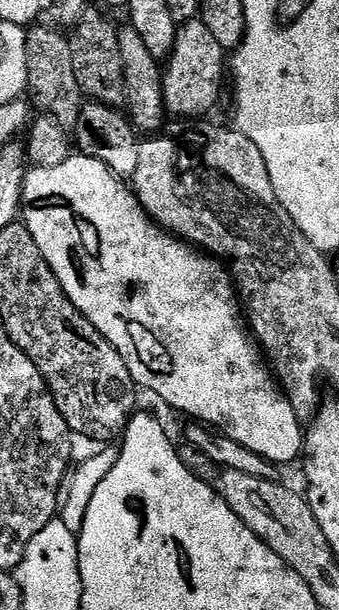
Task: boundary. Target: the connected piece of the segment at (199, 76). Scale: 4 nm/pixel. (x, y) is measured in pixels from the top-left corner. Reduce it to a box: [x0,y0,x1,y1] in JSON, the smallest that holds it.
[163,18,225,117]

